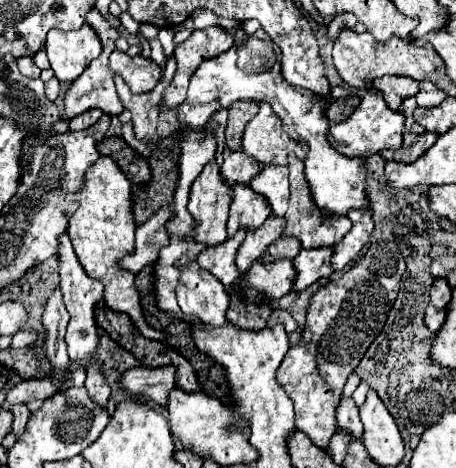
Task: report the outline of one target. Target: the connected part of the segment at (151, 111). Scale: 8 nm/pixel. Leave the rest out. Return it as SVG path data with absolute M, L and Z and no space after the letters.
M170 59L166 63L164 77L156 85L156 89L150 91L150 93L140 93L140 95L134 95L126 87L126 83L122 81L120 75L114 77L118 97L120 97L122 105L124 105L124 109L128 109L132 113L132 125L134 125L136 137L138 139L148 139L150 147L154 147L158 143L156 123L158 123L158 111L160 111L160 103L162 103L162 93L170 85L170 81L174 77L174 71L176 71L176 63L174 63L174 59Z

